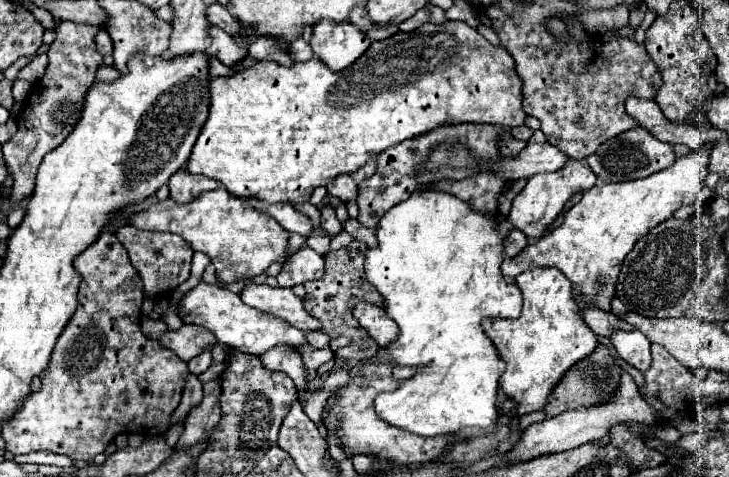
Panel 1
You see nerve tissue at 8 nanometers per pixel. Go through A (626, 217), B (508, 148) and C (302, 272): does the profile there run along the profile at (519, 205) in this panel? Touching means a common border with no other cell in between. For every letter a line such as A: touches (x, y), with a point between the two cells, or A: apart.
A: touches (591, 187)
B: apart
C: apart

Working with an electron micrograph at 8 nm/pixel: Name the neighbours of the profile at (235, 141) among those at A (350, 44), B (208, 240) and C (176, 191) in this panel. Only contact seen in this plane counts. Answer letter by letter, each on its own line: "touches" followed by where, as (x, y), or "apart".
A: touches (346, 66)
B: touches (230, 192)
C: touches (203, 174)

